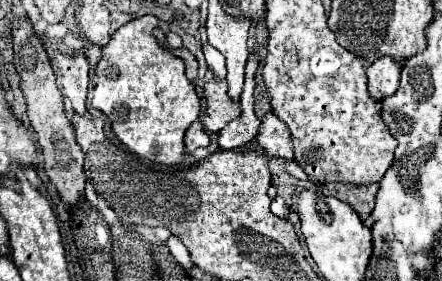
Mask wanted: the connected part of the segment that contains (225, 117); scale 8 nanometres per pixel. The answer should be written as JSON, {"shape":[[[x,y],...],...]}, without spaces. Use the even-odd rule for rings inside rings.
{"shape":[[[207,71],[207,83],[203,85],[207,95],[207,113],[201,117],[205,131],[221,131],[229,121],[237,119],[241,113],[239,103],[227,97],[227,83],[217,83]]]}

